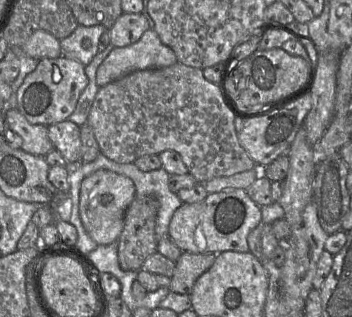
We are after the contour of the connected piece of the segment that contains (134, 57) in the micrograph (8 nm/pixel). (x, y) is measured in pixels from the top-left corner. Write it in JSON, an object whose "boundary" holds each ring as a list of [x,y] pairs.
{"boundary":[[[154,29],[125,47],[114,47],[96,72],[96,83],[103,87],[132,72],[162,69],[178,62],[175,52],[163,44]]]}

